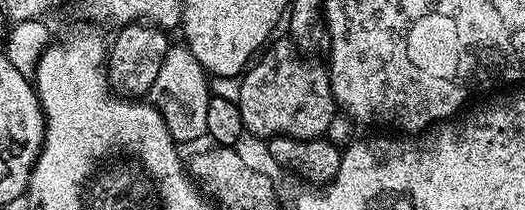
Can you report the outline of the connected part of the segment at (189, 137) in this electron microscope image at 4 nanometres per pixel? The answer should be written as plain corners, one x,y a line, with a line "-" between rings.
172,49
169,54
164,57
164,65
160,65
160,73
156,73
156,81
152,85
148,99
149,102
162,114
162,119
166,122
166,128
170,131
170,135
174,138
175,144
183,145
182,143
190,143
193,139
203,138
206,135
206,126
208,125
208,101
210,100
212,92
208,82
208,71
194,54
188,49
182,49
182,52
177,53
177,50

